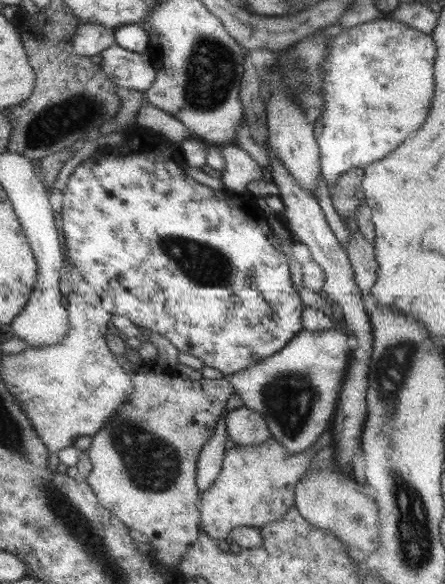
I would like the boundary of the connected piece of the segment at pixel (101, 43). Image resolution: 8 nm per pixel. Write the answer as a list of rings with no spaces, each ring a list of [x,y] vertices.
[[[82,24],[77,26],[73,38],[75,51],[82,56],[100,55],[103,50],[115,43],[115,31],[98,24]]]

